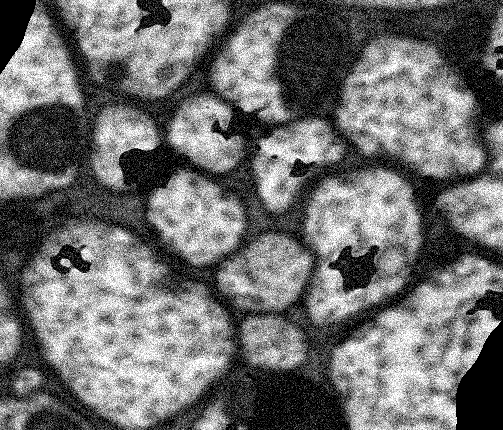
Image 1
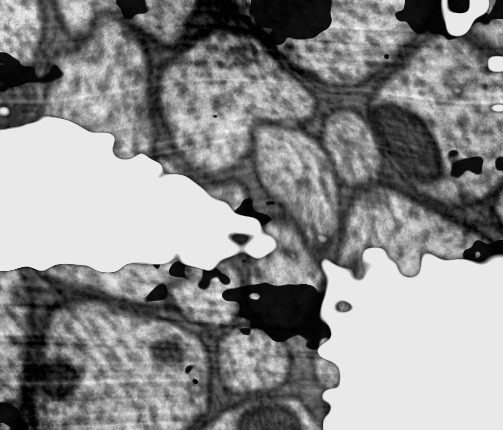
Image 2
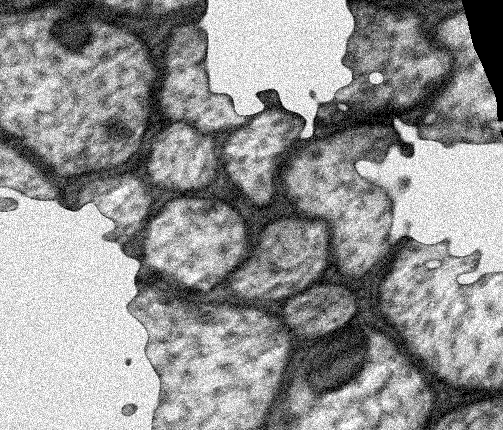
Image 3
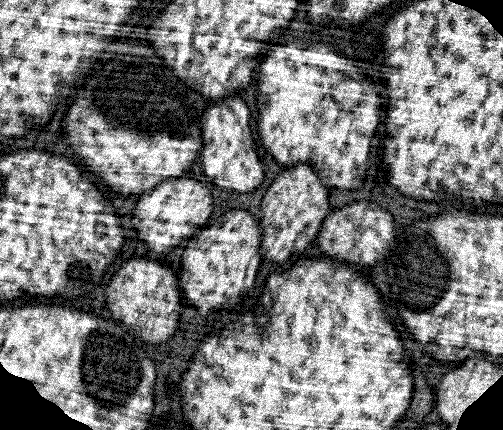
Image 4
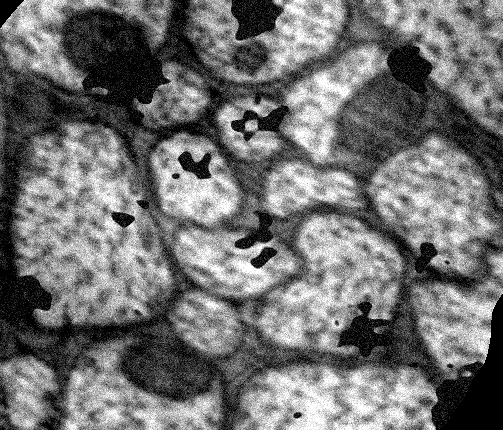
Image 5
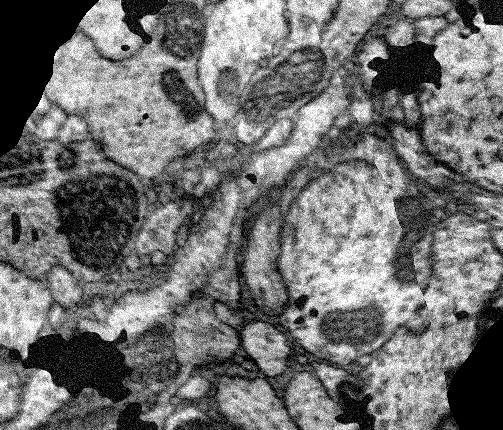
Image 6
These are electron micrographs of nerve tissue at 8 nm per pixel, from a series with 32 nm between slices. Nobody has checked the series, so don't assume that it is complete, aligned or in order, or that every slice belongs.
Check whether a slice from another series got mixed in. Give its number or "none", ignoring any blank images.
6

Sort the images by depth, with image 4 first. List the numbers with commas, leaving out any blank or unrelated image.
4, 1, 3, 2, 5

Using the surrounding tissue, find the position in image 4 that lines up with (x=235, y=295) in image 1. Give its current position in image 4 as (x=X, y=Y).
(x=292, y=247)

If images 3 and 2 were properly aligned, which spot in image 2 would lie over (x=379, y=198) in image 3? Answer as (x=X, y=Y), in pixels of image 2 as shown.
(x=231, y=75)

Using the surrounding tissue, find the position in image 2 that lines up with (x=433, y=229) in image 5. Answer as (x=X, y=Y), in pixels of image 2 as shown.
(x=113, y=94)

